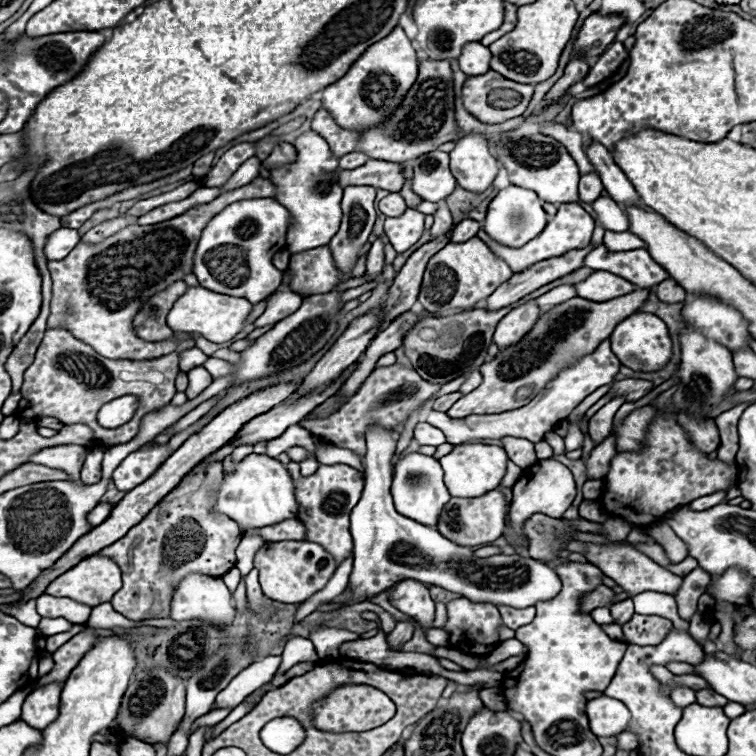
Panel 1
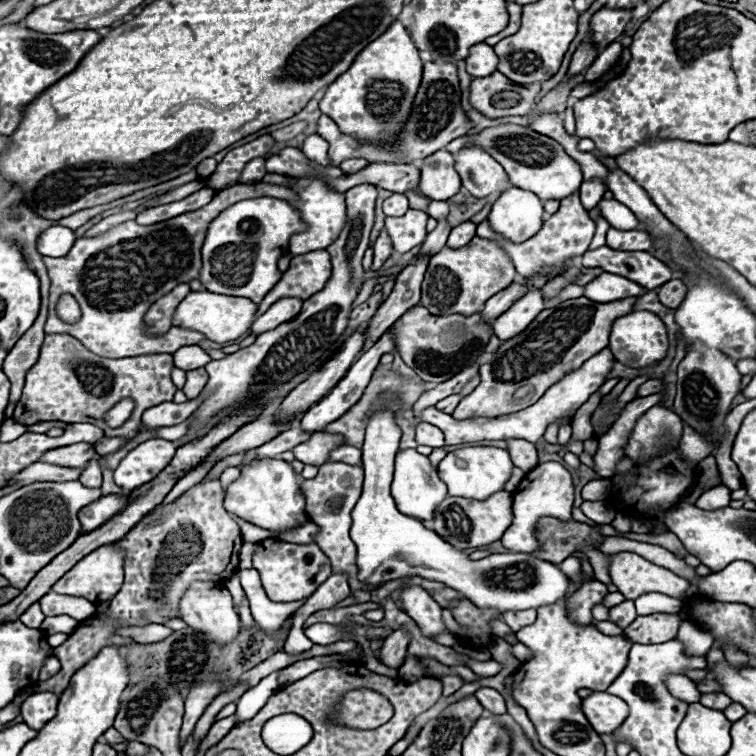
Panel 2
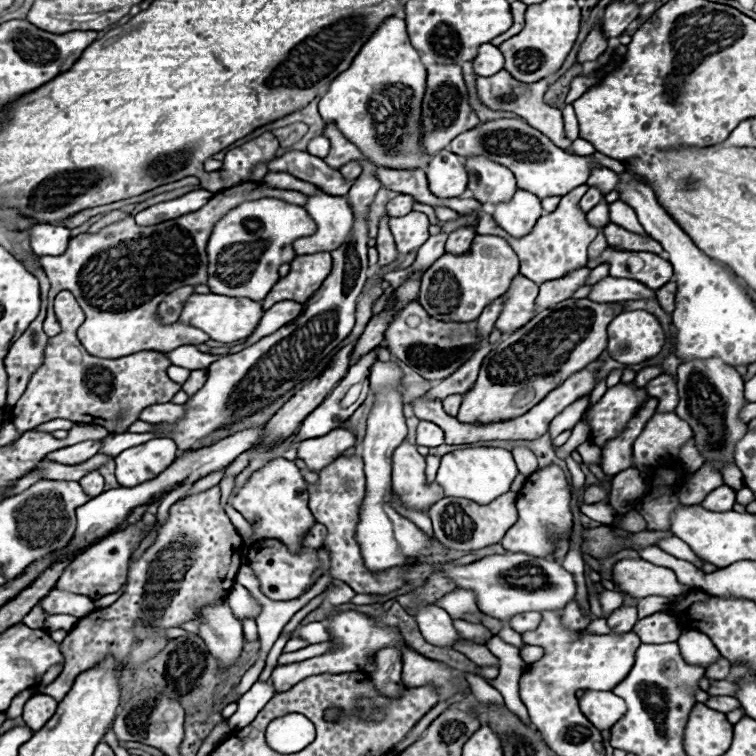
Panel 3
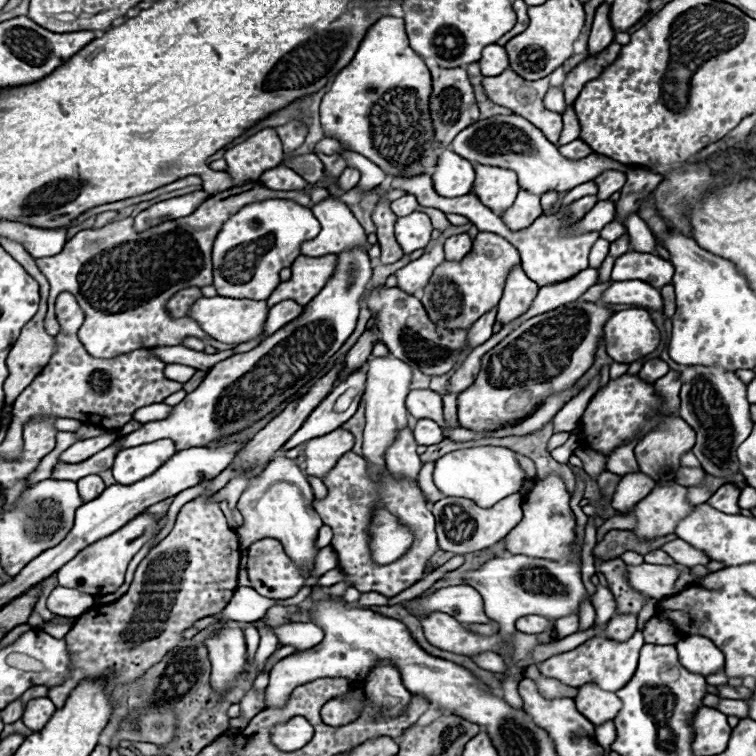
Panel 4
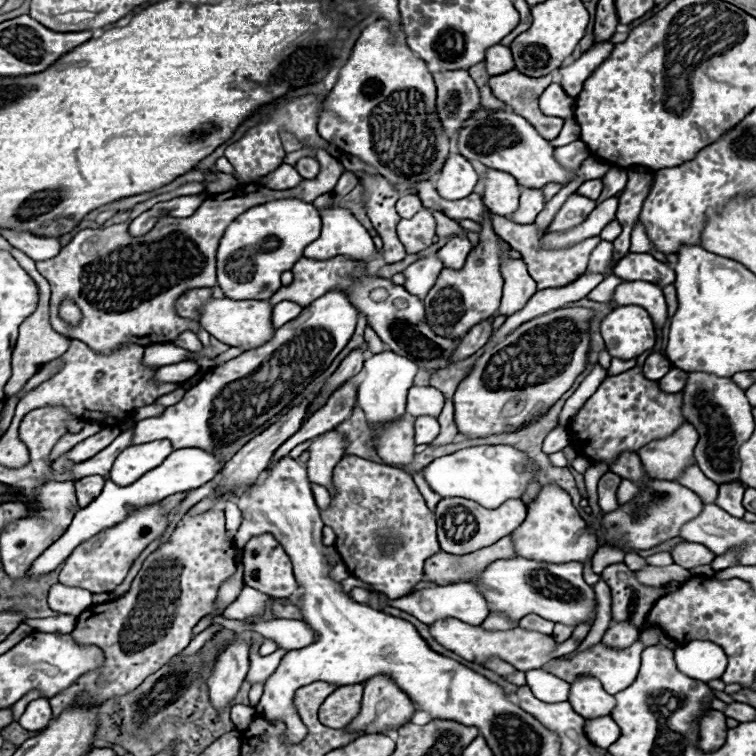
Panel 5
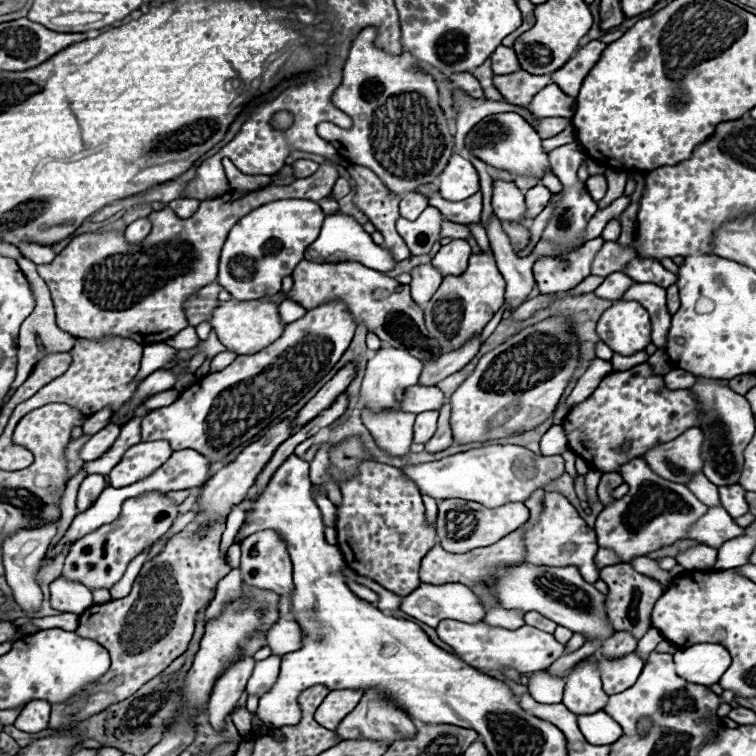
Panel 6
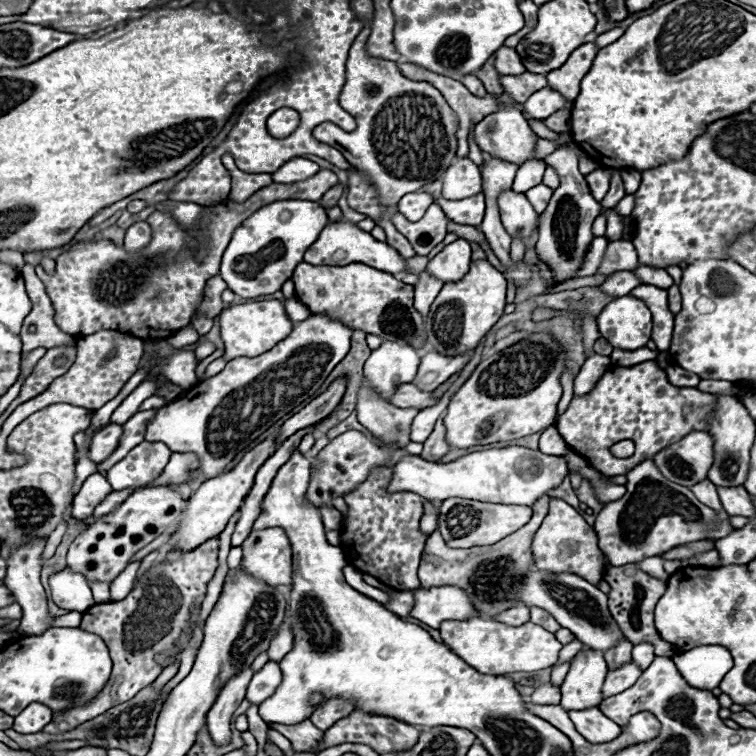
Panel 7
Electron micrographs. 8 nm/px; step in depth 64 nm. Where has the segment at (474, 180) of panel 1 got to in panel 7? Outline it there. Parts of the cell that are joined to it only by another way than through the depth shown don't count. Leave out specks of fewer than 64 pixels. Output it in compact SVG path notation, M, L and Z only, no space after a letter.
M508 188L508 190L500 192L500 198L496 202L498 202L500 218L502 218L506 232L514 238L528 240L528 236L532 234L532 228L536 224L538 214L534 212L534 208L526 200L526 196Z

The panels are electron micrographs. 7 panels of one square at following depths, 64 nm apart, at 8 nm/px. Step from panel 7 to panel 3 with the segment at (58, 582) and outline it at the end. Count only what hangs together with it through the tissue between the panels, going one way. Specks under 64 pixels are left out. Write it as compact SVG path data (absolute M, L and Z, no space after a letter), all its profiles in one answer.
M50 590L42 598L42 608L46 614L70 614L70 616L86 616L88 612L94 612L96 606L88 596L82 594L72 594L72 592L62 592L62 590Z

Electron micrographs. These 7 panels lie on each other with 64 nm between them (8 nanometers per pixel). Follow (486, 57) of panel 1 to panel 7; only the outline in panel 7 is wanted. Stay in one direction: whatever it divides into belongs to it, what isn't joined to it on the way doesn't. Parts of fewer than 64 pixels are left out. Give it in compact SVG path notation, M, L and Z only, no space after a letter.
M502 46L502 48L496 50L494 56L496 56L494 66L496 66L498 74L504 74L504 76L506 76L506 74L522 74L522 72L526 72L526 68L522 66L520 56L516 54L514 48Z

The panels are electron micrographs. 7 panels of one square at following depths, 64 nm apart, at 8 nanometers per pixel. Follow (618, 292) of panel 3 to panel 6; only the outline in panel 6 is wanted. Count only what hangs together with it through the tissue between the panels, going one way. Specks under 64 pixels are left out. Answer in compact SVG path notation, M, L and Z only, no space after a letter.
M636 282L622 294L620 300L636 300L644 304L652 320L652 342L658 348L662 348L666 344L666 334L670 328L670 314L666 308L666 290L656 284Z

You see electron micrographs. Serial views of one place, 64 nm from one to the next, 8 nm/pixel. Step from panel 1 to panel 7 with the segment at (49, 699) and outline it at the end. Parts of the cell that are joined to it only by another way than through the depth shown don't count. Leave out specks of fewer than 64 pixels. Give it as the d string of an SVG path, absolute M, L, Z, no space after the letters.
M32 702L16 716L14 730L20 734L36 734L42 732L50 720L52 720L52 710L40 702Z

